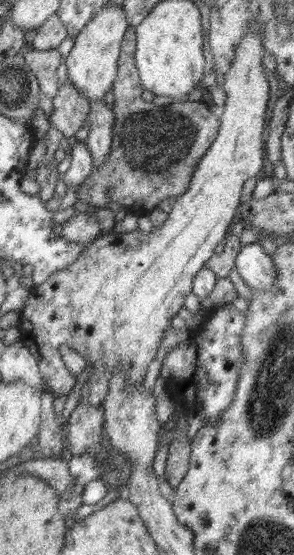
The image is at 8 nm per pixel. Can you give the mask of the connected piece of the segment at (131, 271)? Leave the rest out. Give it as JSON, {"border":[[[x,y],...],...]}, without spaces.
{"border":[[[253,21],[249,31],[234,48],[234,60],[230,70],[224,74],[226,102],[224,108],[218,111],[221,121],[218,135],[199,160],[188,189],[178,197],[165,222],[148,233],[140,230],[102,233],[84,246],[74,263],[50,274],[46,281],[30,289],[25,308],[20,311],[19,326],[22,343],[36,358],[46,383],[45,393],[57,397],[68,396],[76,383],[75,373],[70,373],[63,365],[60,352],[63,346],[77,351],[87,361],[87,365],[92,363],[94,367],[92,376],[82,388],[80,403],[100,407],[108,395],[109,379],[116,370],[127,373],[126,395],[132,395],[137,385],[144,381],[148,365],[156,357],[164,332],[179,309],[184,307],[184,298],[192,291],[194,277],[214,255],[214,248],[226,237],[234,215],[239,212],[244,182],[258,176],[264,165],[265,139],[262,133],[266,125],[266,105],[270,101],[270,85],[262,67],[265,54],[268,55],[268,52],[263,47],[259,23]]]}

